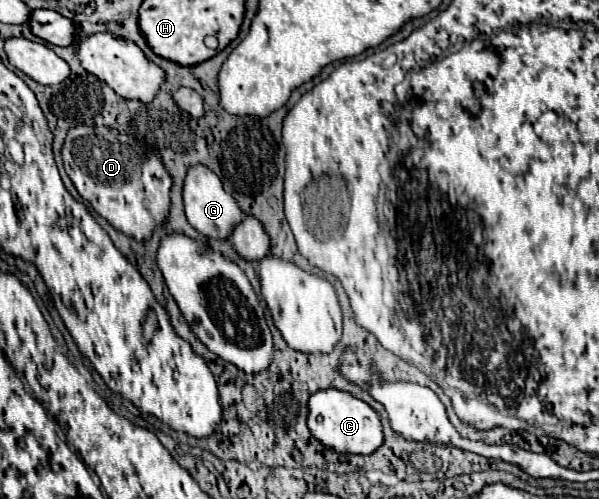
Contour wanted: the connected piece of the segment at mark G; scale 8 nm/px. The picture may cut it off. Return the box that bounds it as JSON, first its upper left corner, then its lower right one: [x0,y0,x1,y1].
[183,166,243,238]

